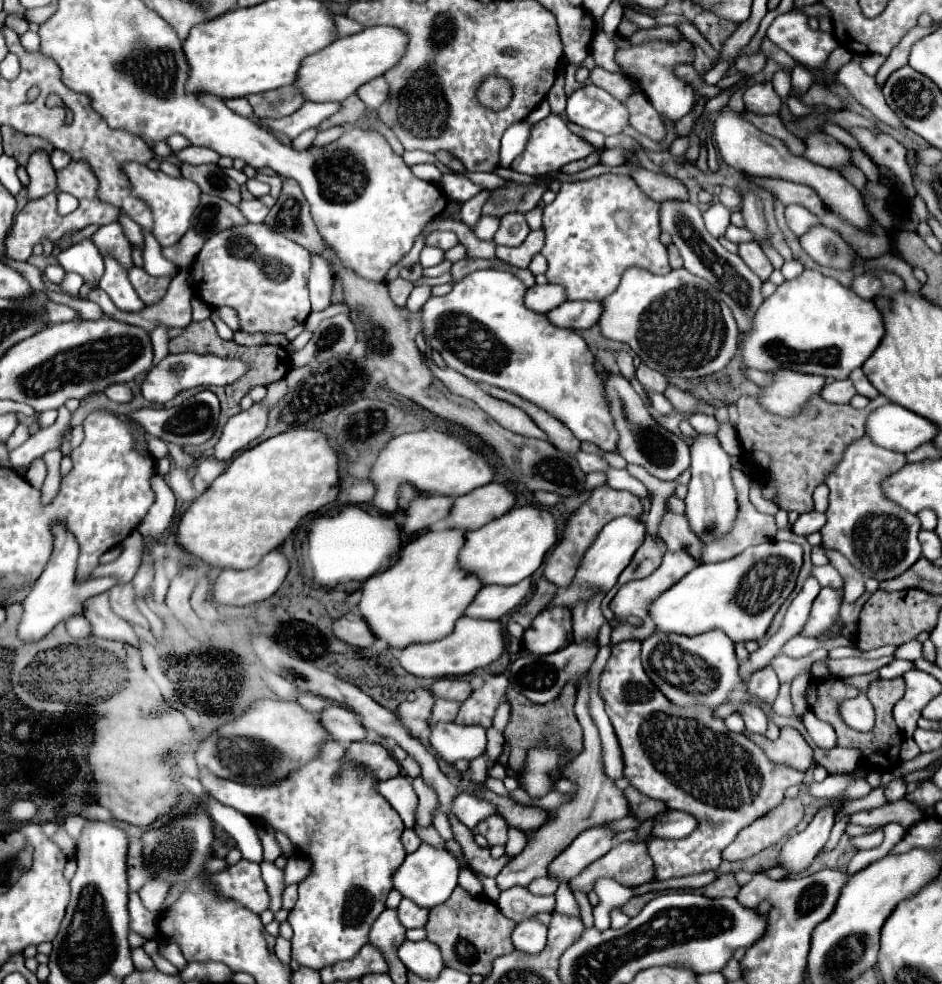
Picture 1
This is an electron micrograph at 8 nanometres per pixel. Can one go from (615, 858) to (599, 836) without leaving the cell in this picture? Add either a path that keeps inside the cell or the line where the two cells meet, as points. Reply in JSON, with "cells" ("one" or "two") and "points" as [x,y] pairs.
{"cells":"two","points":[[569,882],[584,871],[588,865],[606,855],[614,845],[618,844]]}

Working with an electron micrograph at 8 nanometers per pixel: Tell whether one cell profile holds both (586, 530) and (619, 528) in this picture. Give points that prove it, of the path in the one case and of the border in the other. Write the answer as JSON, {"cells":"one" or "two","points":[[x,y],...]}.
{"cells":"two","points":[[560,591],[570,588],[577,570],[581,567],[583,556],[588,551],[589,546],[596,540],[598,533],[610,521],[623,516],[640,518]]}

